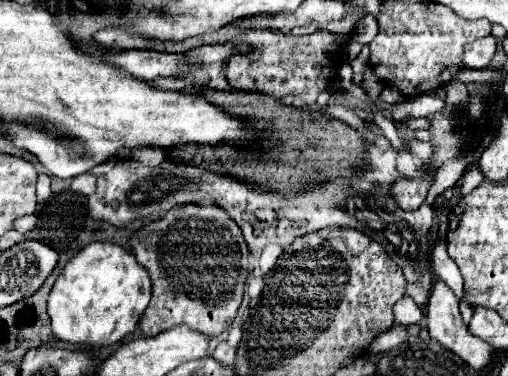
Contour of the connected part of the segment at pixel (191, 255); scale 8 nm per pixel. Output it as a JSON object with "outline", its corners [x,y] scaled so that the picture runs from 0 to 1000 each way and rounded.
{"outline":[[[360,543],[348,601],[337,601],[333,617],[293,617],[285,633],[278,633],[278,612],[270,612],[258,628],[258,660],[270,697],[293,723],[301,750],[297,803],[274,851],[274,872],[285,894],[305,894],[321,878],[364,862],[400,883],[407,899],[419,899],[455,867],[478,798],[494,670],[482,649],[482,633],[474,628],[474,606],[467,606],[463,585],[439,553]]]}

